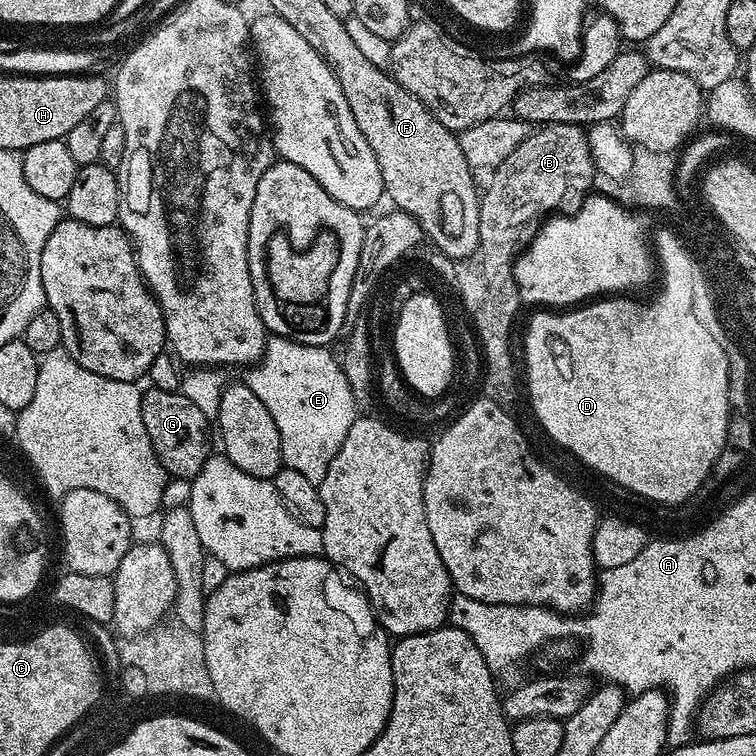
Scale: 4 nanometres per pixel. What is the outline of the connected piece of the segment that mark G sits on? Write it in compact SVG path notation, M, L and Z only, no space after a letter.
M148 386L141 391L140 401L142 402L142 423L146 425L146 434L150 434L154 454L162 462L164 471L168 473L169 477L177 480L192 481L202 470L203 464L207 462L210 455L210 449L208 449L209 417L204 416L202 410L198 410L198 406L194 406L194 402L190 402L190 398L186 398L181 391L171 392Z

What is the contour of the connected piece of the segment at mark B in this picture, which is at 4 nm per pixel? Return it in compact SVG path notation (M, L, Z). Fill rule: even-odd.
M545 124L537 127L511 152L510 158L494 169L491 176L488 189L483 189L480 197L478 256L484 259L482 267L486 280L498 282L510 272L509 265L504 265L503 260L515 261L527 245L530 239L527 224L555 213L559 209L556 207L567 196L579 197L591 189L588 187L592 184L594 169L588 153L587 133L576 124Z

